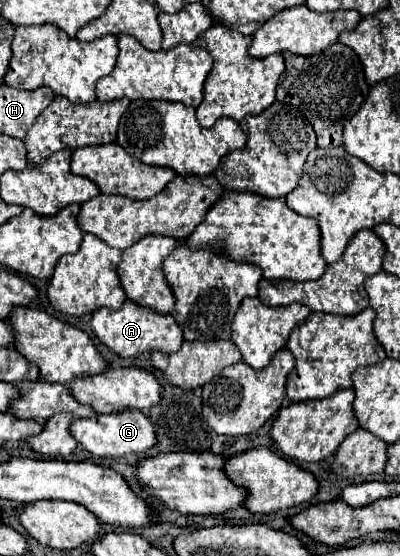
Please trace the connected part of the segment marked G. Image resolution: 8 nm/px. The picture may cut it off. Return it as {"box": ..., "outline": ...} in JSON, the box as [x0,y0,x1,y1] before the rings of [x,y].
{"box":[71,410,157,456],"outline":[[[123,410],[117,414],[99,414],[95,418],[77,418],[71,424],[71,434],[75,440],[95,456],[125,456],[125,454],[139,454],[157,444],[157,430],[149,416],[139,410]]]}

